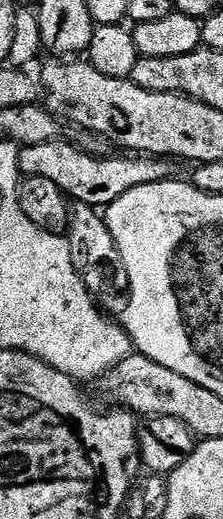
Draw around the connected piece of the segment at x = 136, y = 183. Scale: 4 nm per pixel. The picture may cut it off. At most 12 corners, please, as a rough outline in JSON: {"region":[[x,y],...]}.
{"region":[[70,140],[25,145],[23,177],[72,202],[106,207],[176,176],[154,155],[84,153]]}

